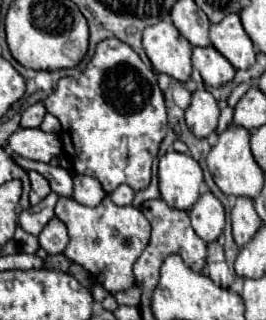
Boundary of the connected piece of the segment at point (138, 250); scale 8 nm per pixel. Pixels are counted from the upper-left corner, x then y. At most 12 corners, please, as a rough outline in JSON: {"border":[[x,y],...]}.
{"border":[[71,197],[55,215],[69,261],[109,293],[135,285],[151,225],[133,205]]}

